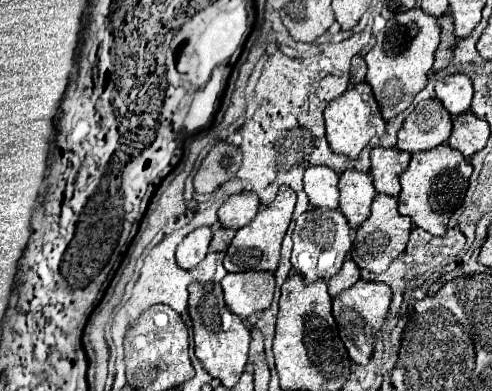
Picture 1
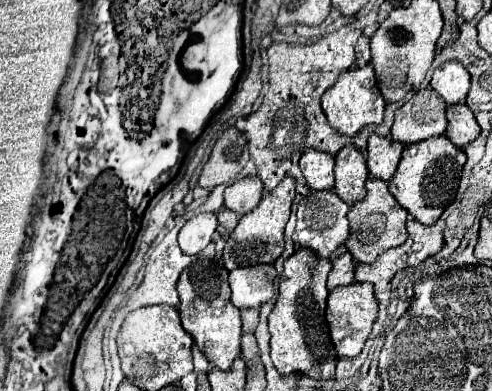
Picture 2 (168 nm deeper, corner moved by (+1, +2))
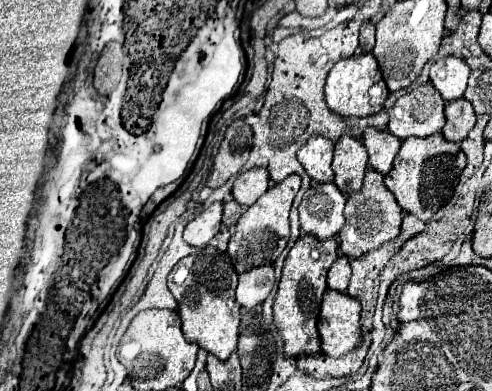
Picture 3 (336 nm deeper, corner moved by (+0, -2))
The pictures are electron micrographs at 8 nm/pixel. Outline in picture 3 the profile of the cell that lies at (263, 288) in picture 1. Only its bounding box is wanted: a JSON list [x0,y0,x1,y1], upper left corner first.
[236,266,274,308]

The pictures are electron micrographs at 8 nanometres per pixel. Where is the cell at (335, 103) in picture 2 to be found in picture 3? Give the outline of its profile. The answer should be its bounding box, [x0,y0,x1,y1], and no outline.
[326,52,388,116]

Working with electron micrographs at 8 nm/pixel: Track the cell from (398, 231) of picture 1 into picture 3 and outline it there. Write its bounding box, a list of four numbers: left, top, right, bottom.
[338,168,402,258]

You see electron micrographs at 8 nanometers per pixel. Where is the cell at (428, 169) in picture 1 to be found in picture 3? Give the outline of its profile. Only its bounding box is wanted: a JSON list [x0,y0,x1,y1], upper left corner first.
[384,132,460,220]

